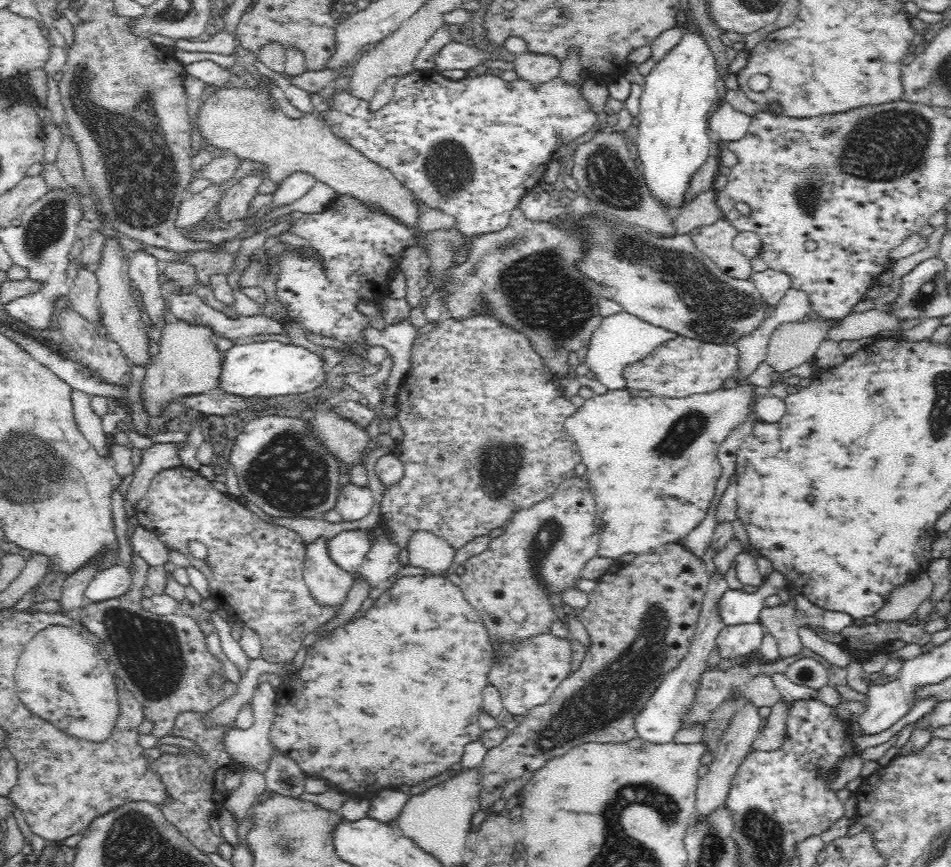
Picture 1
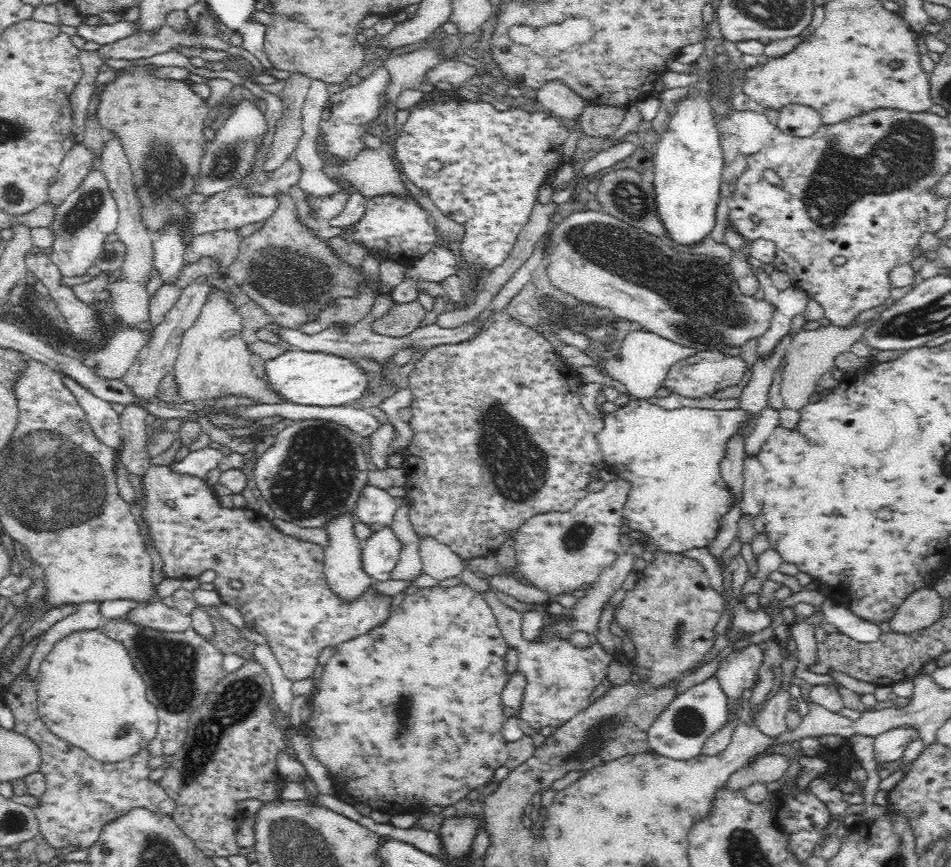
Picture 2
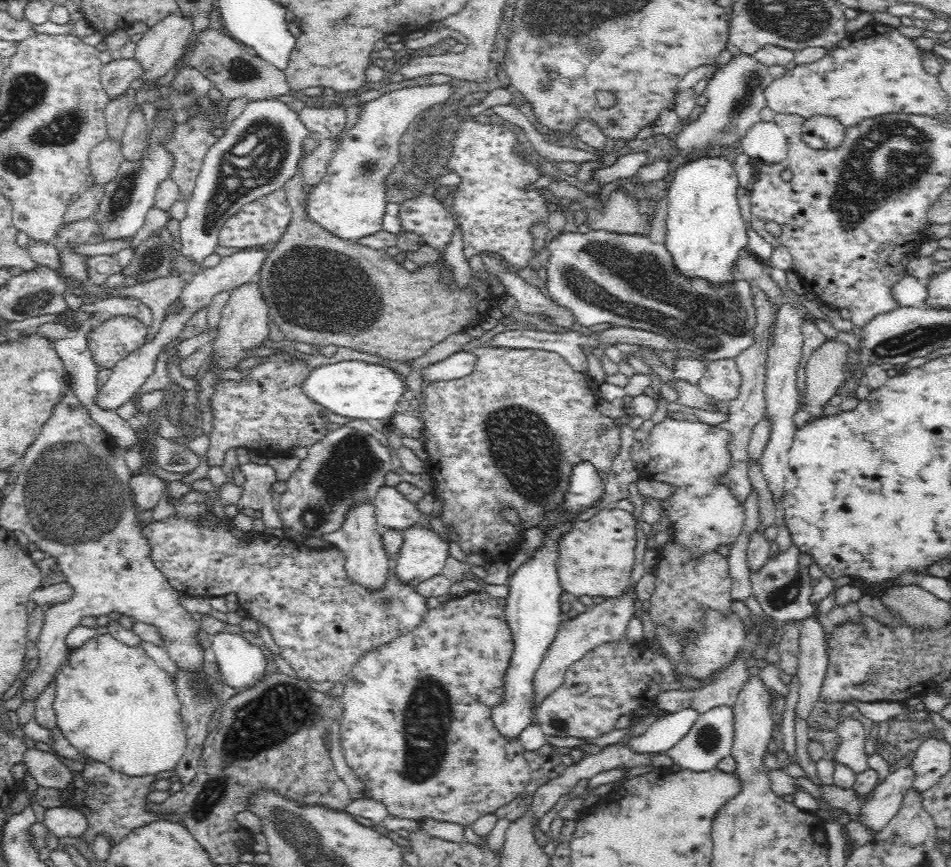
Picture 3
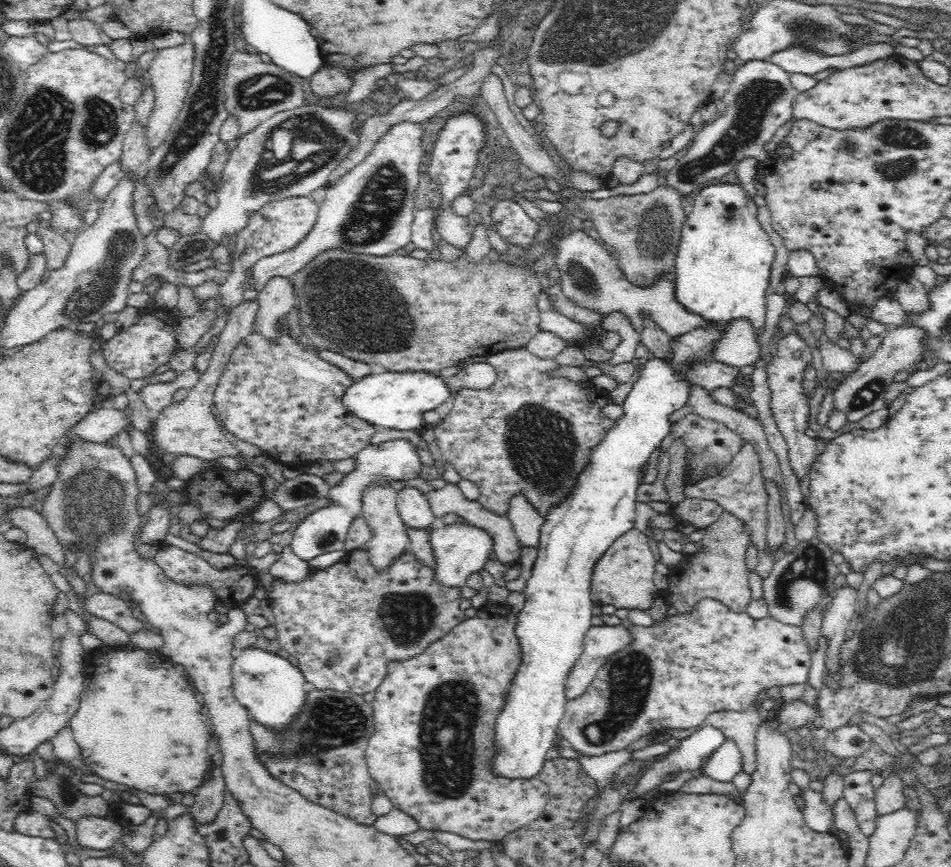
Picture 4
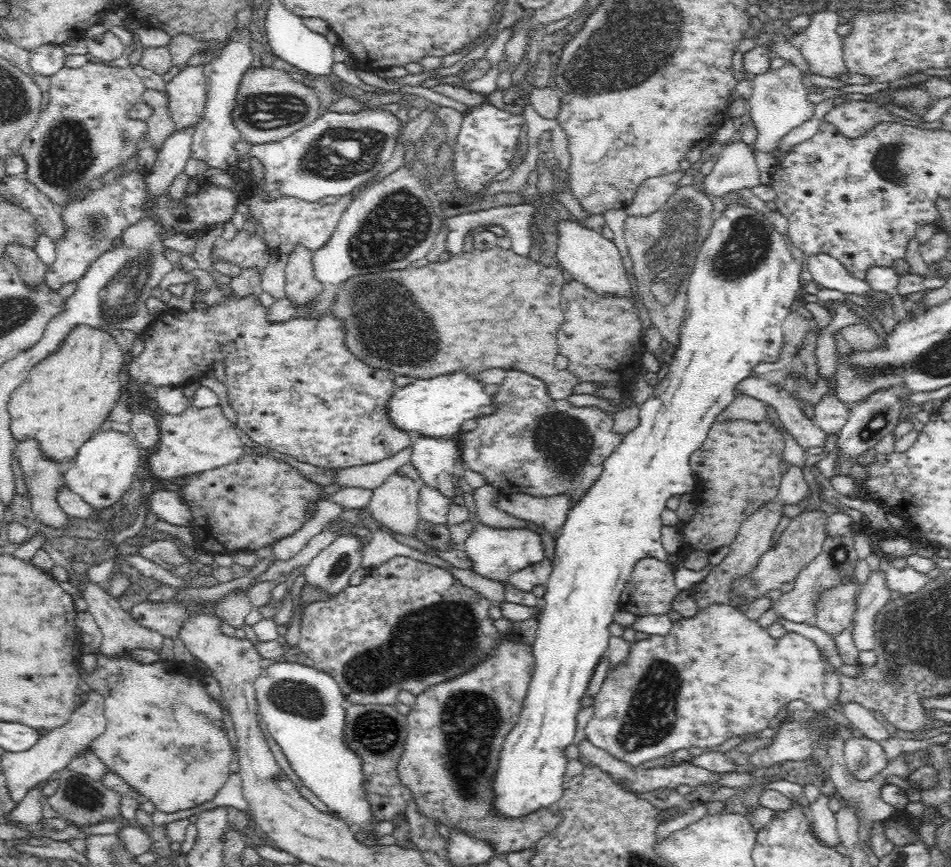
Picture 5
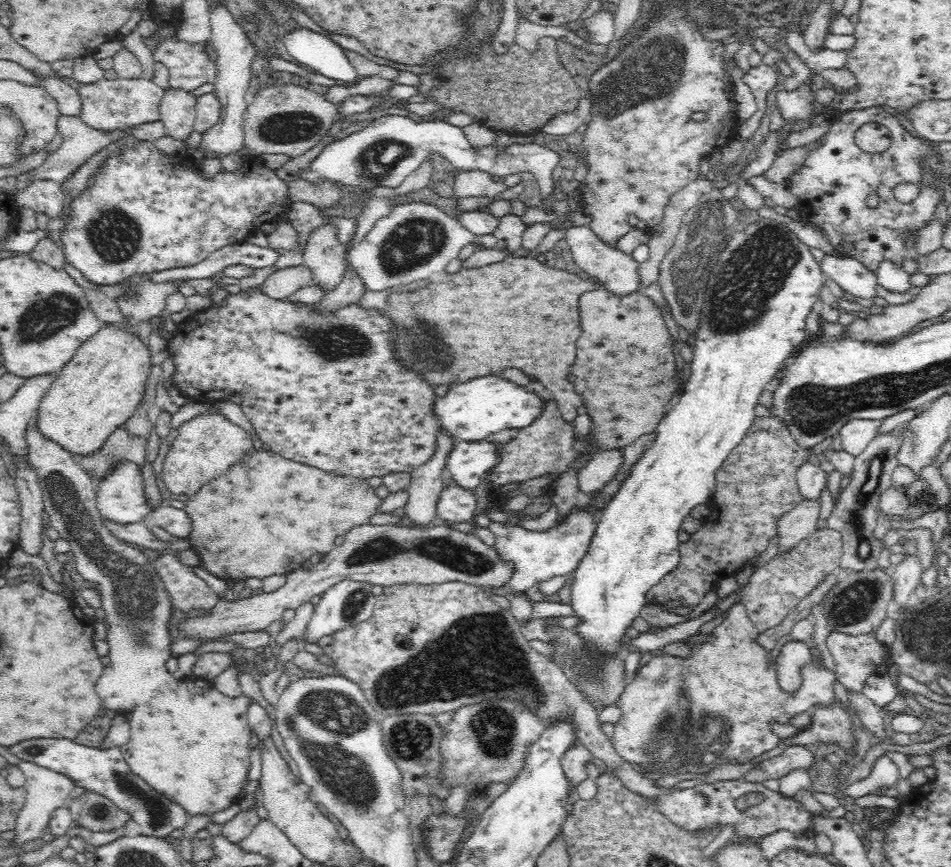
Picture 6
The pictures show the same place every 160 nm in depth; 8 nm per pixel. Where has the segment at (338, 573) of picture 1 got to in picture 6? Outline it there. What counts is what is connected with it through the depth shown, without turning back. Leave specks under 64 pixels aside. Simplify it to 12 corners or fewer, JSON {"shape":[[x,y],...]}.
{"shape":[[438,434],[429,459],[409,470],[400,512],[408,525],[437,522],[446,487],[443,458],[454,438]]}

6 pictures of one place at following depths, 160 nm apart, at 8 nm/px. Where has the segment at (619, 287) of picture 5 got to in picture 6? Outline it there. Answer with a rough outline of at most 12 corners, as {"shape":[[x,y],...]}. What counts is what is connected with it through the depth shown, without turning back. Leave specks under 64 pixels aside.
{"shape":[[587,224],[562,232],[573,264],[618,296],[640,290],[638,262]]}

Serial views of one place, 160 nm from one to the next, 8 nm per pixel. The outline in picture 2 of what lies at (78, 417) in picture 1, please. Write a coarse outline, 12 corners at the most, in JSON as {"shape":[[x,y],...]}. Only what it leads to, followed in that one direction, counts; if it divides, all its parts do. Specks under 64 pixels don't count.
{"shape":[[60,376],[108,448],[121,443],[120,415],[69,376]]}

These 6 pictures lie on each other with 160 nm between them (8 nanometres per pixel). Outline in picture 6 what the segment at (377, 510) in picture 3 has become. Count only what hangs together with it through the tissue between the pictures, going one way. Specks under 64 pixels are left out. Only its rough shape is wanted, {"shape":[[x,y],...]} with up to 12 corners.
{"shape":[[458,485],[444,487],[436,520],[452,525],[479,513],[476,497]]}

